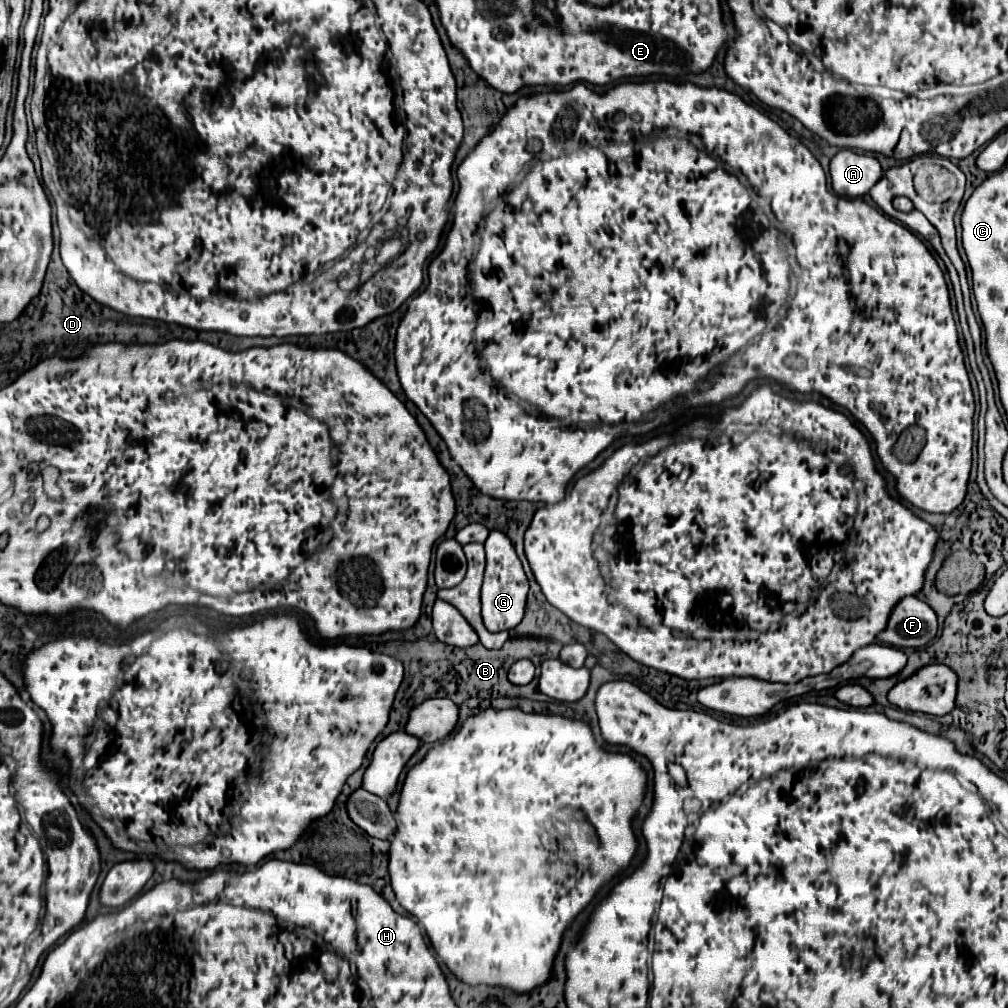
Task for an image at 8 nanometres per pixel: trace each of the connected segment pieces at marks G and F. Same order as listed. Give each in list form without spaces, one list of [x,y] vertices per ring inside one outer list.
[[[492,530],[486,540],[486,574],[484,574],[484,584],[482,584],[484,626],[490,632],[510,630],[518,626],[524,618],[526,594],[528,594],[528,578],[524,574],[522,562],[518,560],[510,538],[498,530]]]
[[[916,596],[898,602],[888,618],[886,628],[878,634],[878,642],[896,648],[916,648],[928,644],[938,632],[934,610]]]

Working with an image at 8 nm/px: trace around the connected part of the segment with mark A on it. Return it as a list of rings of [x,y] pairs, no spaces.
[[[844,148],[830,160],[830,176],[834,192],[858,198],[882,178],[882,168],[874,156]]]

